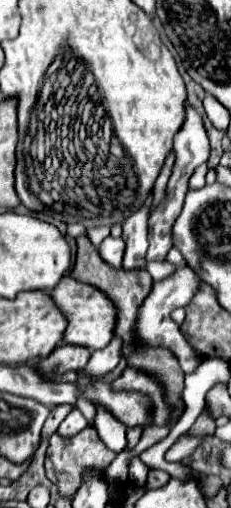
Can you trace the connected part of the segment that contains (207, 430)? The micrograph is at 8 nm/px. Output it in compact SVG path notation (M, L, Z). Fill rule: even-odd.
M203 412L203 414L197 418L195 426L193 426L189 432L191 432L191 434L207 434L207 436L213 436L213 432L215 432L215 420L209 420L207 414Z

